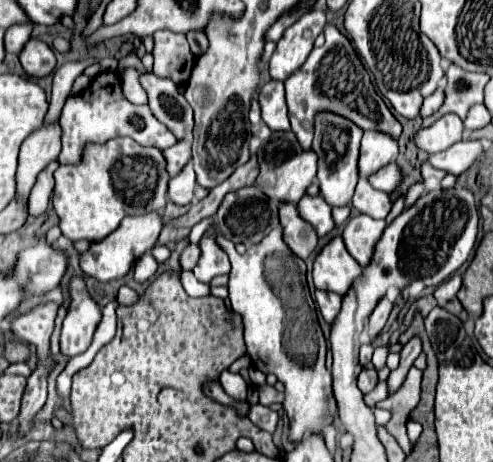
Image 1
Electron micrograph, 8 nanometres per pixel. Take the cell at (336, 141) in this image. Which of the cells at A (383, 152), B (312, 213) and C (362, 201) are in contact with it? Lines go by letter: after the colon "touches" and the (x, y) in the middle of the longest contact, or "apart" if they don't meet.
A: touches (359, 153)
B: touches (325, 201)
C: touches (354, 190)

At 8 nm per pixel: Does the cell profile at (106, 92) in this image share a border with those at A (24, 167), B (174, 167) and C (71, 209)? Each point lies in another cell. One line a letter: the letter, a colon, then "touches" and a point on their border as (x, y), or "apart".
A: touches (60, 140)
B: touches (170, 146)
C: touches (107, 141)

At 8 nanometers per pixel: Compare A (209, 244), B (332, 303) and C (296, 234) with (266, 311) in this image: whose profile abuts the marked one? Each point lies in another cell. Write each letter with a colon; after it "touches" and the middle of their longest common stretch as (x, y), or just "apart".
A: touches (224, 251)
B: touches (315, 305)
C: touches (288, 246)

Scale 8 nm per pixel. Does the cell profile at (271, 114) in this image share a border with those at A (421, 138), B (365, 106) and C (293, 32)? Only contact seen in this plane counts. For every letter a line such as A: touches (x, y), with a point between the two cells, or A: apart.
A: apart
B: touches (287, 108)
C: touches (276, 79)

